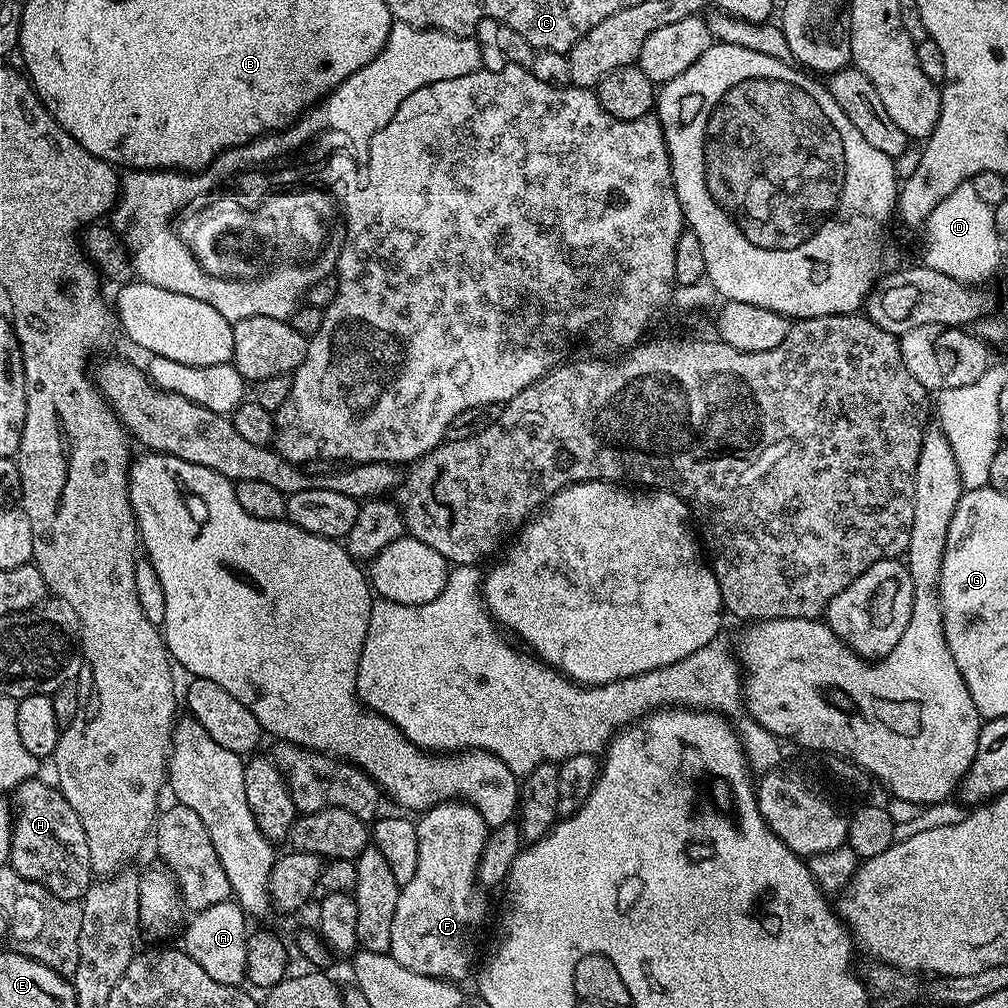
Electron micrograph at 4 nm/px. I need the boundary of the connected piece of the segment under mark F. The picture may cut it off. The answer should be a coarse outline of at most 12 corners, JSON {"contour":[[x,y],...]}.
{"contour":[[449,800],[416,820],[418,862],[387,954],[460,982],[488,916],[490,825]]}

